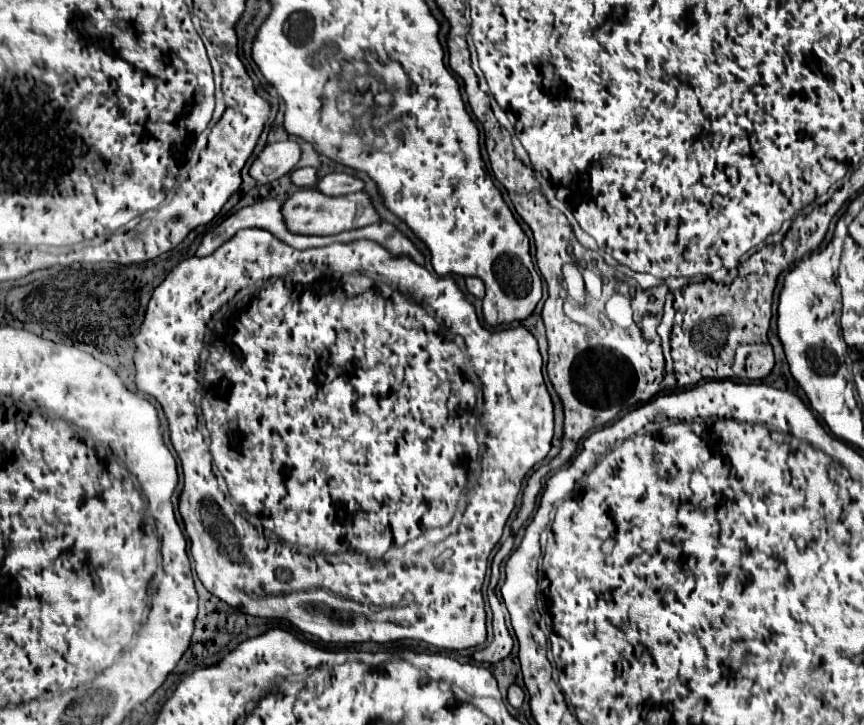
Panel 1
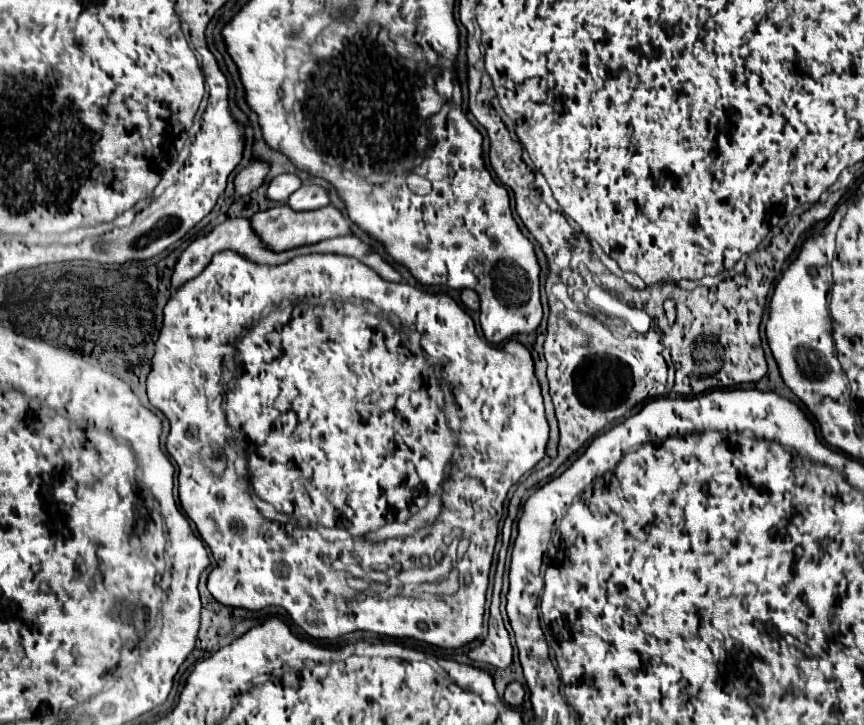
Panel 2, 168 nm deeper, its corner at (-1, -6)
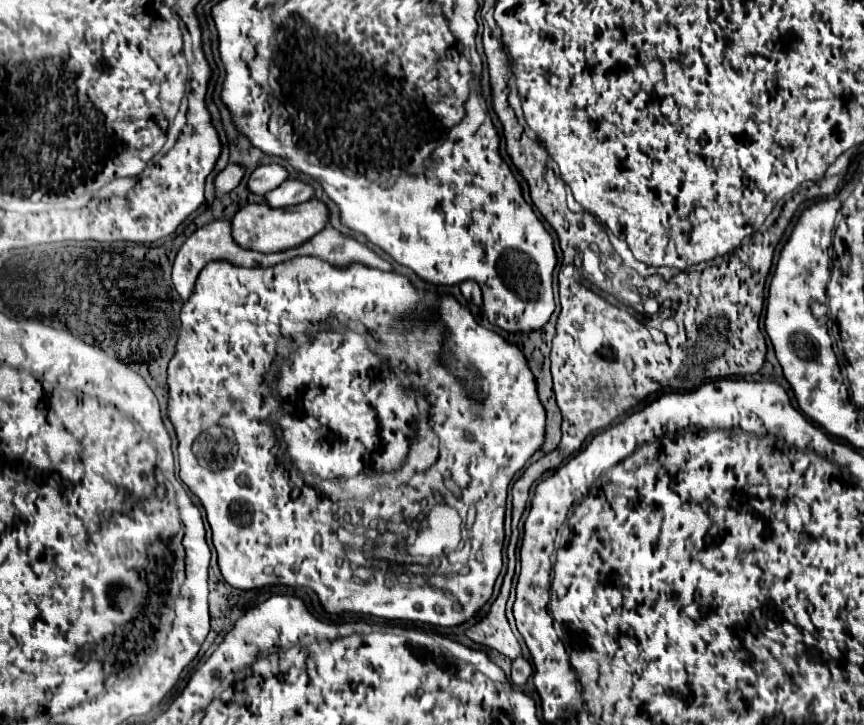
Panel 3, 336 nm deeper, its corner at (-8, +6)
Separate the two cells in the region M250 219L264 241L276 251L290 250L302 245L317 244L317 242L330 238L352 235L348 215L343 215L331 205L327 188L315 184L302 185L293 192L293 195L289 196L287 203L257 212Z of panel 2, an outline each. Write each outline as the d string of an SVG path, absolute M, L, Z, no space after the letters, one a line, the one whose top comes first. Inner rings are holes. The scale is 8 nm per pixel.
M302 185L289 196L286 205L297 211L317 210L317 208L331 205L331 198L329 198L329 190L321 185Z
M282 203L263 212L257 212L250 219L264 241L276 251L290 250L302 245L317 244L330 238L352 235L348 215L343 215L332 205L317 208L317 210L297 211L288 207L286 203Z

